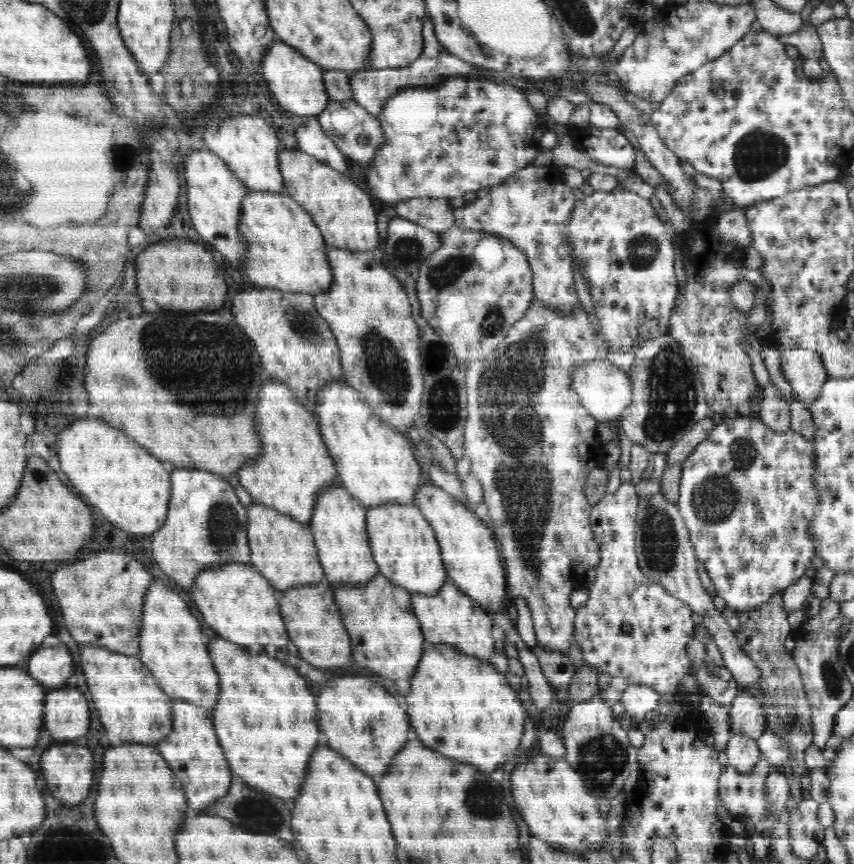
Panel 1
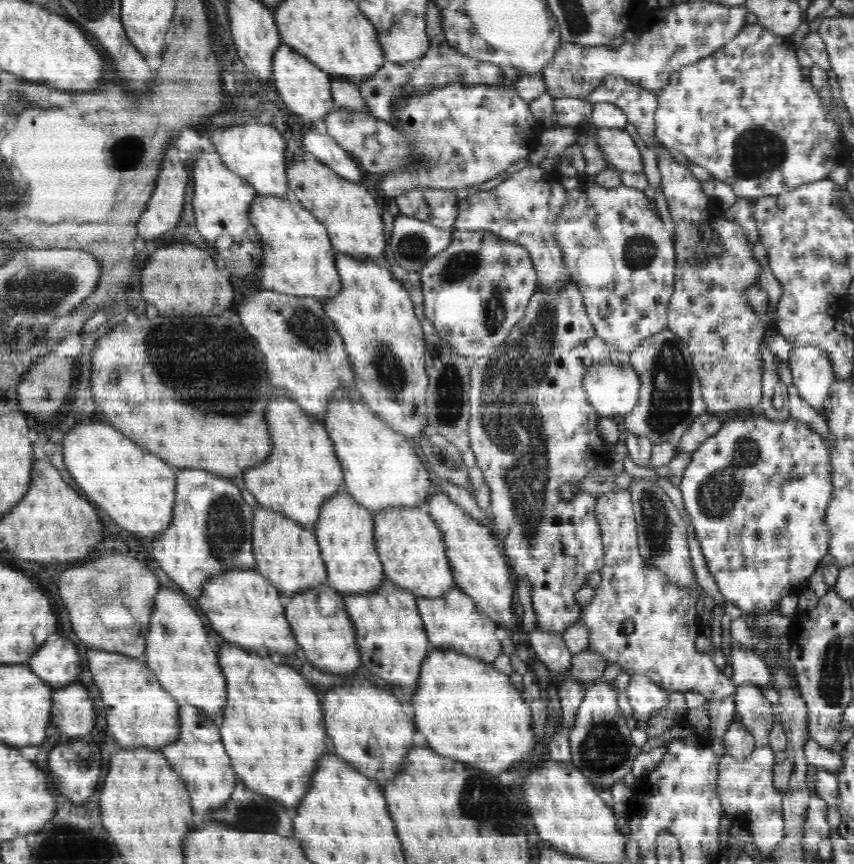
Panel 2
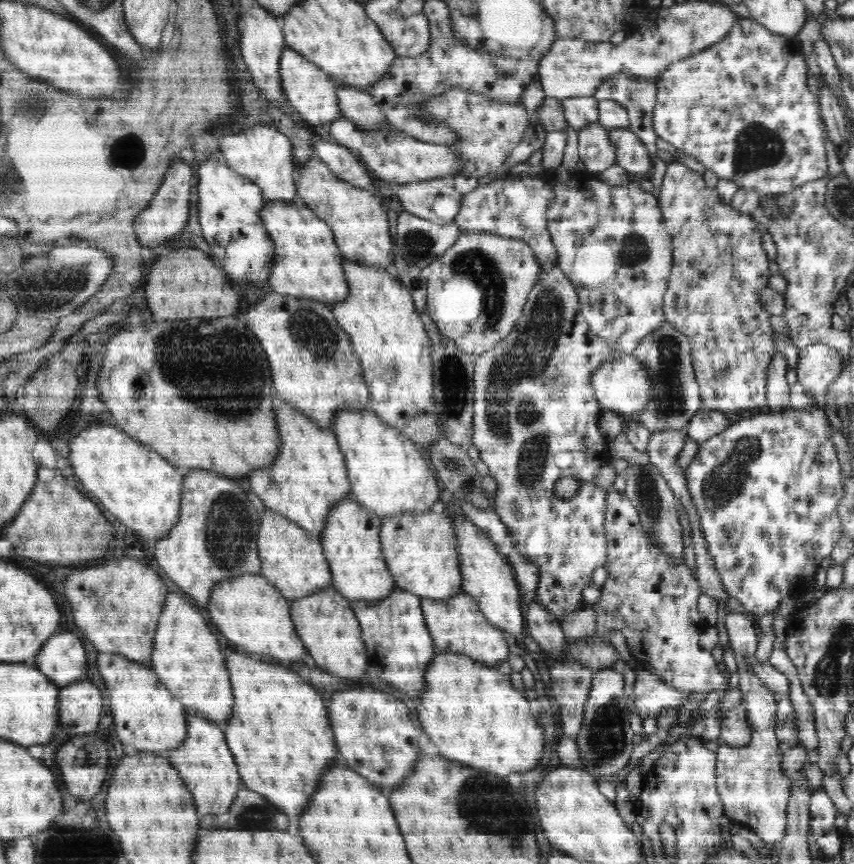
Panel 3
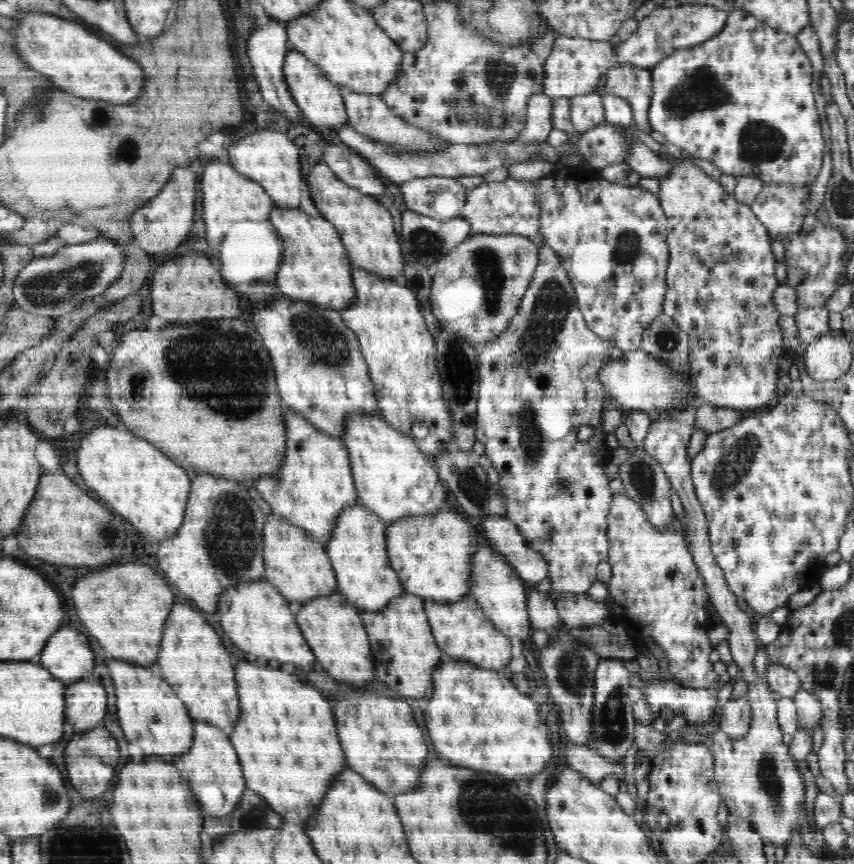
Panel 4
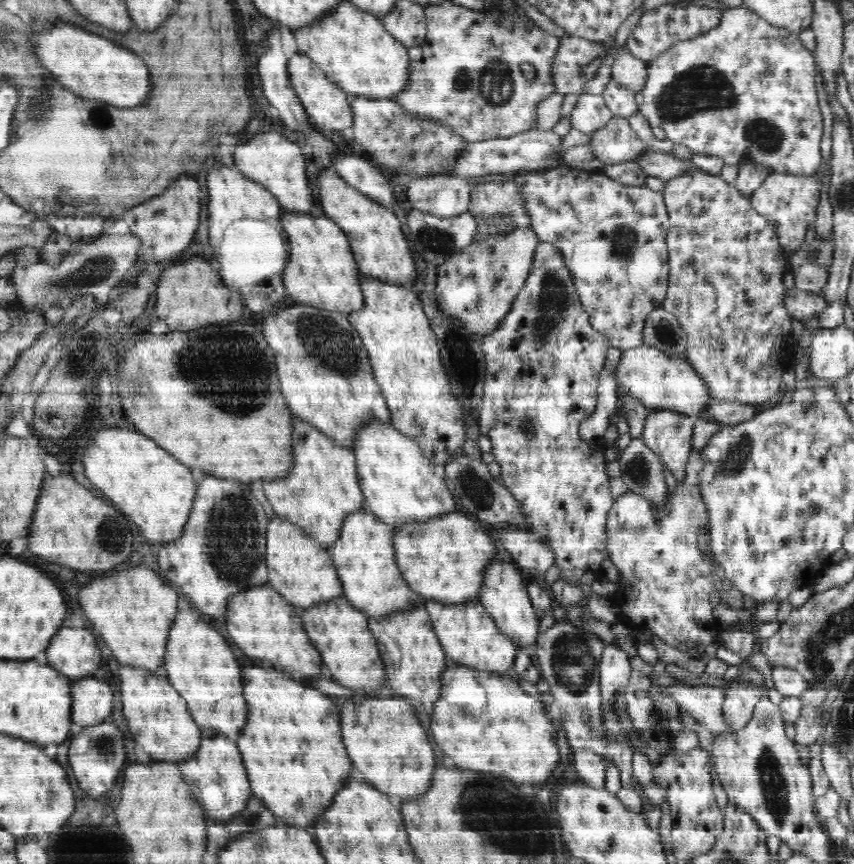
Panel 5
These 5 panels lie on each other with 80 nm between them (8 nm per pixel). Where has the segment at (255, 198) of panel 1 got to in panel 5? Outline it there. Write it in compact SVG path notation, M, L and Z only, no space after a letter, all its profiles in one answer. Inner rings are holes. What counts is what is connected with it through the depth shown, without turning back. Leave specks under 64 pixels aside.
M283 211L280 221L289 238L290 248L290 260L286 264L282 283L291 300L331 312L357 313L364 306L365 299L361 291L361 273L345 231L324 214L314 217Z

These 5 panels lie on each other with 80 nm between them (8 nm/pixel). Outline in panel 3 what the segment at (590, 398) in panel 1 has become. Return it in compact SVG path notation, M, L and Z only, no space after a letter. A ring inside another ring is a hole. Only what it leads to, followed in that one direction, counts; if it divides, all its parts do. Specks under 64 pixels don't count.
M633 353L616 355L613 359L604 362L593 372L592 383L594 395L598 398L598 405L602 412L622 412L622 414L634 415L650 404L650 394L652 394L650 376Z

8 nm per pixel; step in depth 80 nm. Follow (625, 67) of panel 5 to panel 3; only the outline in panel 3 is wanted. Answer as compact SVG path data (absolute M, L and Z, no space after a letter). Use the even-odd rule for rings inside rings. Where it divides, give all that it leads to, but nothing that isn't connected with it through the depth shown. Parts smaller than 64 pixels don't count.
M621 72L610 74L594 91L593 97L598 101L614 100L624 106L629 118L628 128L642 141L649 154L654 154L658 150L656 140L659 137L653 127L657 88L647 80Z

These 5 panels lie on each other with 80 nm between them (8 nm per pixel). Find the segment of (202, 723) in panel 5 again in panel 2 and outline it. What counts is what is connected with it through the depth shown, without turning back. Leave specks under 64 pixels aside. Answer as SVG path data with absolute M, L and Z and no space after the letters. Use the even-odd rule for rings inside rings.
M160 588L142 659L156 675L162 688L165 688L180 706L195 706L206 716L216 720L224 714L224 704L228 701L225 673L221 670L216 652L210 648L210 644L206 644L206 626L202 618L190 606L184 594Z

